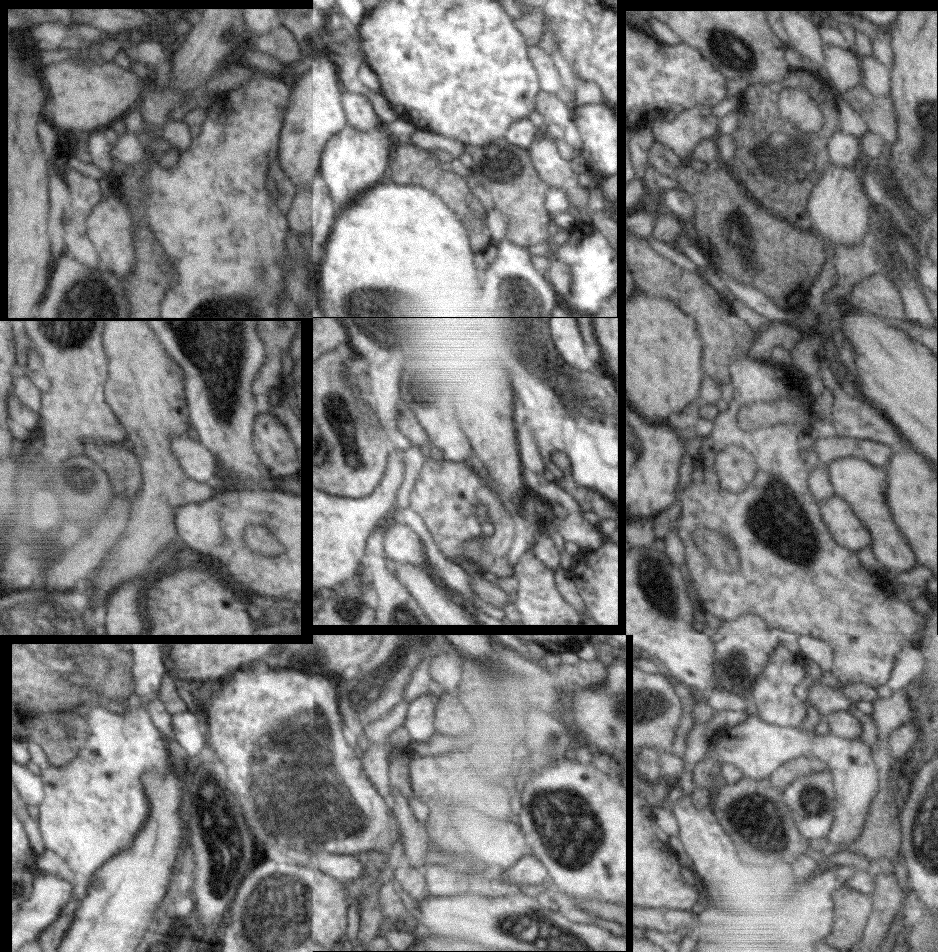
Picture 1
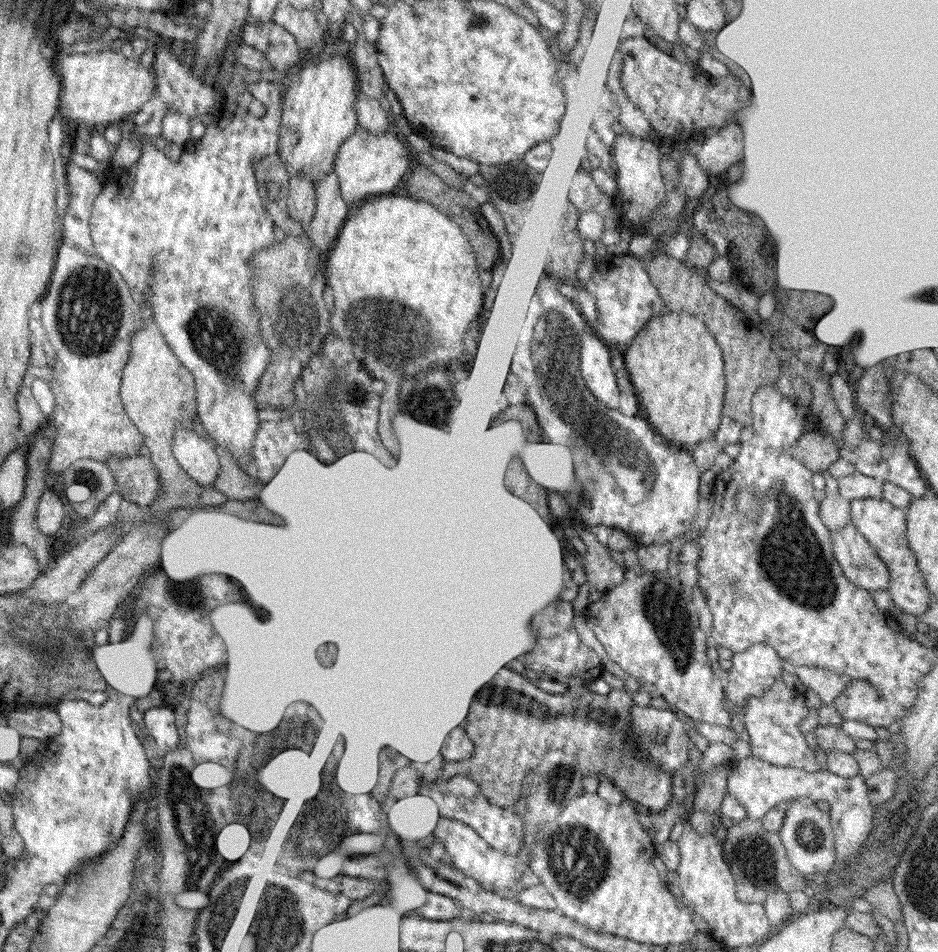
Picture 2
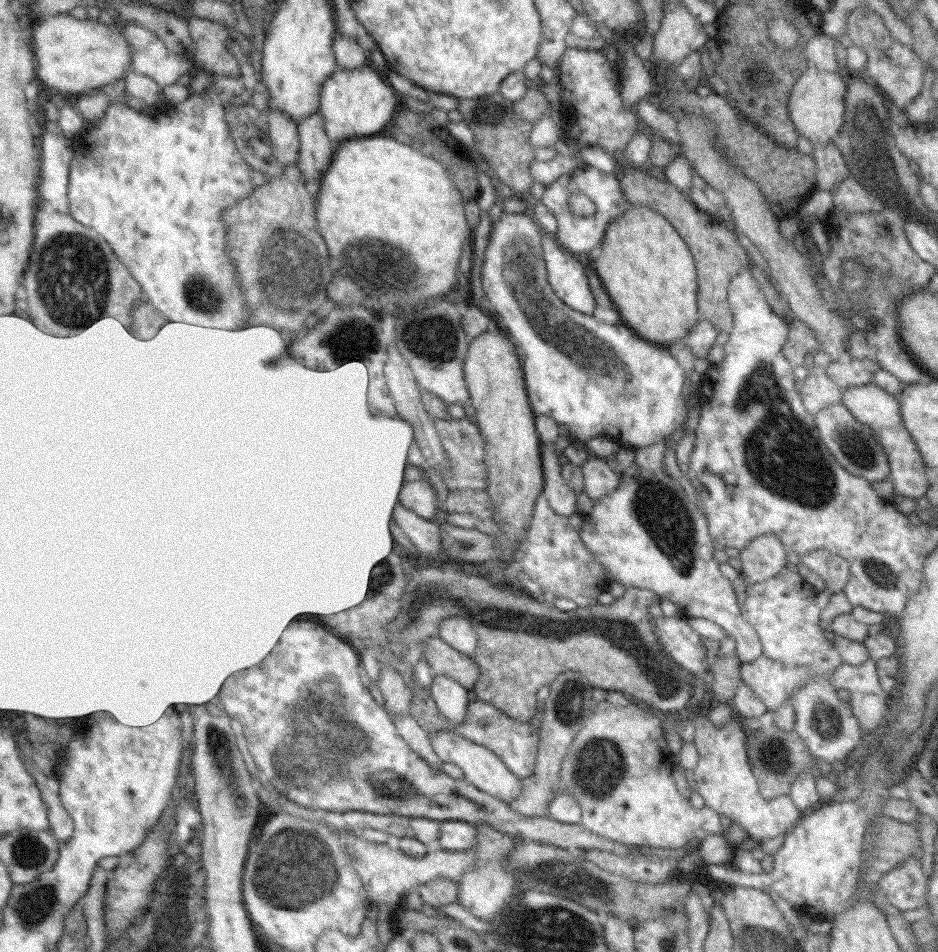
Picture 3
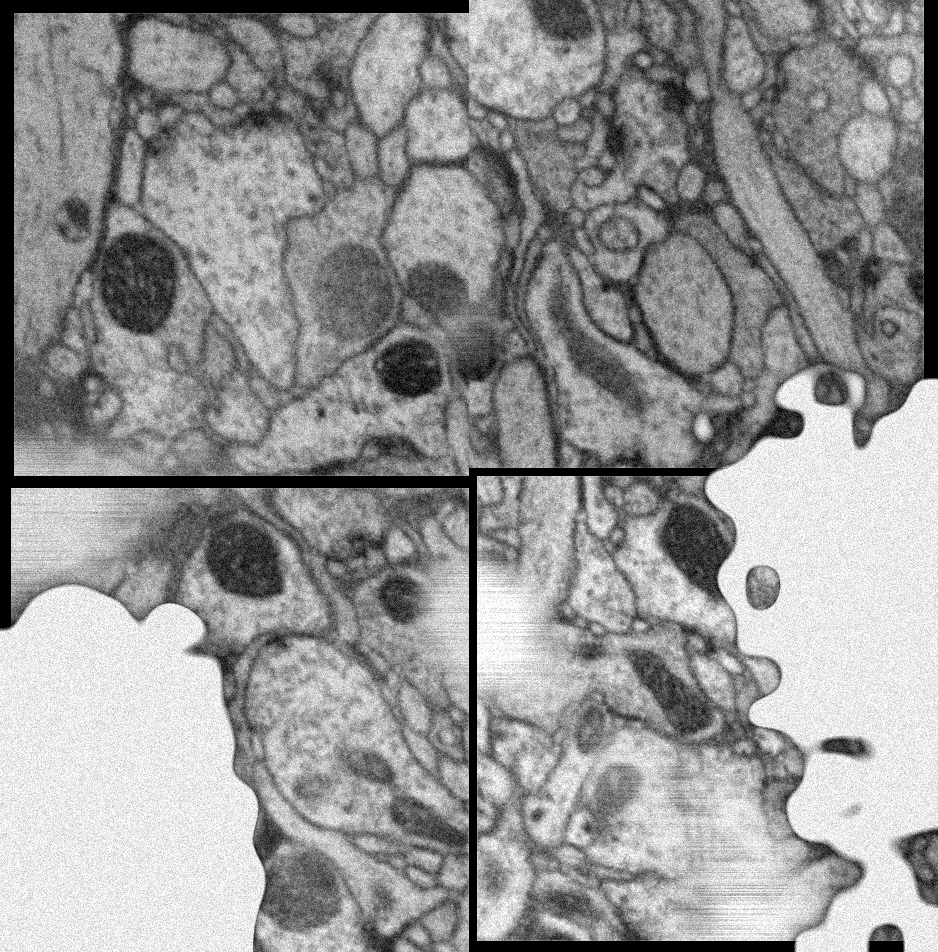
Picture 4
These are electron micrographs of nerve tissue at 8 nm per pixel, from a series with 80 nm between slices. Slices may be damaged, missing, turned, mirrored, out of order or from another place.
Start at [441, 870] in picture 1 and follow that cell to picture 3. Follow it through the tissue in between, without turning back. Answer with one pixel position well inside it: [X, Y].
[455, 835]

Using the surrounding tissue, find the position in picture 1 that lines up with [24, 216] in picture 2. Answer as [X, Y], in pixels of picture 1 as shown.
[20, 221]

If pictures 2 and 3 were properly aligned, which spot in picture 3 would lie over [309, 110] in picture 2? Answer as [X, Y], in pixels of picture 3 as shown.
[286, 61]

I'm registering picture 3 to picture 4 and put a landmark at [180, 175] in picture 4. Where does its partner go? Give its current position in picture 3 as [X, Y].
[104, 169]

